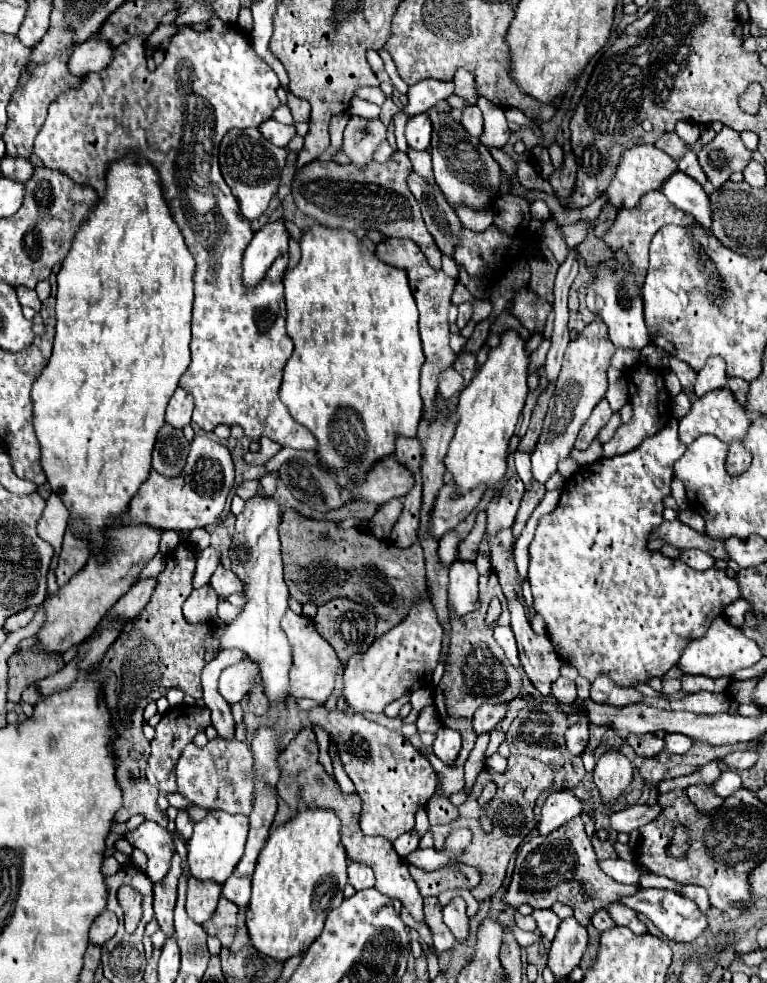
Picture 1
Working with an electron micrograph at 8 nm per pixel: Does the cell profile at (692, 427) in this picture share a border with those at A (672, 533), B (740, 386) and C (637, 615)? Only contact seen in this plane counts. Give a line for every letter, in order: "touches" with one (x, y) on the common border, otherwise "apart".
A: apart
B: touches (735, 397)
C: touches (678, 436)

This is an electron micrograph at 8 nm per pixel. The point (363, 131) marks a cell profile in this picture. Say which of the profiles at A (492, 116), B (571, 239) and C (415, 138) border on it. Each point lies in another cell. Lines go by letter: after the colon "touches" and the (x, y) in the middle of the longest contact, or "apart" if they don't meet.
A: apart
B: apart
C: apart

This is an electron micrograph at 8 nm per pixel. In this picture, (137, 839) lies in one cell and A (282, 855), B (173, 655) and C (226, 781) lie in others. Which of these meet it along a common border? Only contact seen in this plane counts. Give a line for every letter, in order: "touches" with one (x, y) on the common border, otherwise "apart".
A: apart
B: touches (156, 822)
C: apart

